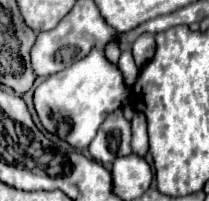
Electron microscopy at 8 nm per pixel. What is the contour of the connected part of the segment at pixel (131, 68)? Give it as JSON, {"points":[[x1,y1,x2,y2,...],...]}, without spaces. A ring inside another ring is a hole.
{"points":[[124,50,124,52,120,54,118,70,122,72,122,78,124,78,126,88,132,88,132,84,136,82,136,78,138,78,138,72,140,72,140,70,136,68,136,64,134,64,134,60,132,60,132,52,130,52,130,50]]}

